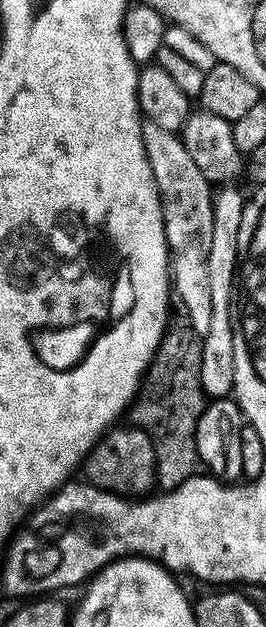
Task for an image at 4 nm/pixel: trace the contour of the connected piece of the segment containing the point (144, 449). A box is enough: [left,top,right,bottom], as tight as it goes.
[81,424,156,496]

